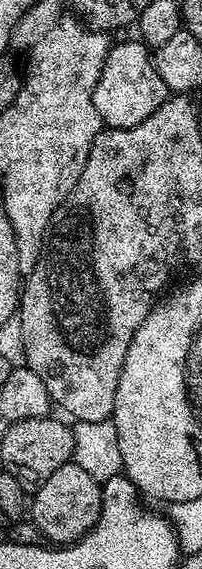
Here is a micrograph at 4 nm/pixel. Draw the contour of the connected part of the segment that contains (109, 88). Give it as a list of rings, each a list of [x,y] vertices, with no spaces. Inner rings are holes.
[[[120,43],[109,46],[108,56],[102,65],[102,73],[98,77],[98,85],[94,89],[94,109],[98,109],[100,122],[105,128],[117,127],[123,131],[128,127],[146,121],[157,111],[170,92],[162,77],[158,77],[158,69],[154,62],[153,52],[147,43]]]

